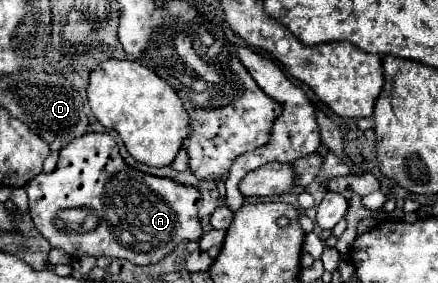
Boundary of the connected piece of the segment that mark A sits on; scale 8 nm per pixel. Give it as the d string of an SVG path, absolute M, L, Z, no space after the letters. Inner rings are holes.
M85 133L81 139L73 139L69 145L65 145L59 151L59 159L57 159L57 167L51 173L41 173L35 179L31 179L27 185L27 195L29 195L29 211L31 211L31 219L35 221L35 227L41 231L41 235L53 245L63 249L65 253L69 253L71 257L83 257L83 255L93 255L93 257L117 257L117 259L125 259L129 263L135 265L151 265L151 263L159 263L163 257L167 257L179 243L183 241L197 241L203 235L201 229L201 221L199 221L199 207L201 207L201 191L197 187L191 185L181 185L173 179L167 177L155 177L149 173L141 173L133 167L129 167L123 157L119 155L119 147L113 141L113 137L109 137L107 133Z

